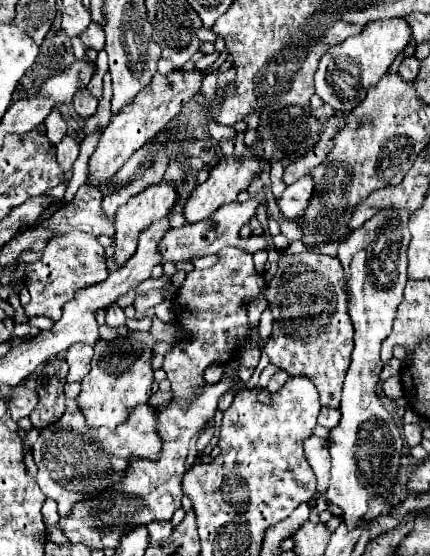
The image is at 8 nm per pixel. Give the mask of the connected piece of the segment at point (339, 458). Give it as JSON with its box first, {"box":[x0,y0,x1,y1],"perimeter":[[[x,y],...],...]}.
{"box":[326,210,410,530],"perimeter":[[[384,210],[384,214],[376,214],[368,222],[364,222],[360,228],[352,230],[348,240],[340,242],[338,248],[338,260],[342,262],[344,276],[346,276],[346,292],[348,292],[348,314],[354,324],[354,352],[352,352],[352,364],[348,368],[344,388],[342,388],[342,420],[336,428],[330,430],[330,456],[332,456],[332,468],[330,468],[330,486],[326,492],[326,498],[336,504],[342,510],[342,522],[348,530],[356,530],[368,512],[368,502],[372,496],[382,496],[388,502],[392,500],[394,486],[400,476],[402,468],[402,436],[400,430],[392,418],[392,414],[382,406],[380,398],[376,396],[376,384],[378,374],[382,370],[380,362],[380,344],[390,334],[392,322],[396,316],[396,308],[402,302],[404,286],[408,282],[406,278],[406,250],[410,242],[408,234],[408,218],[410,214],[400,214],[400,210]]]}

